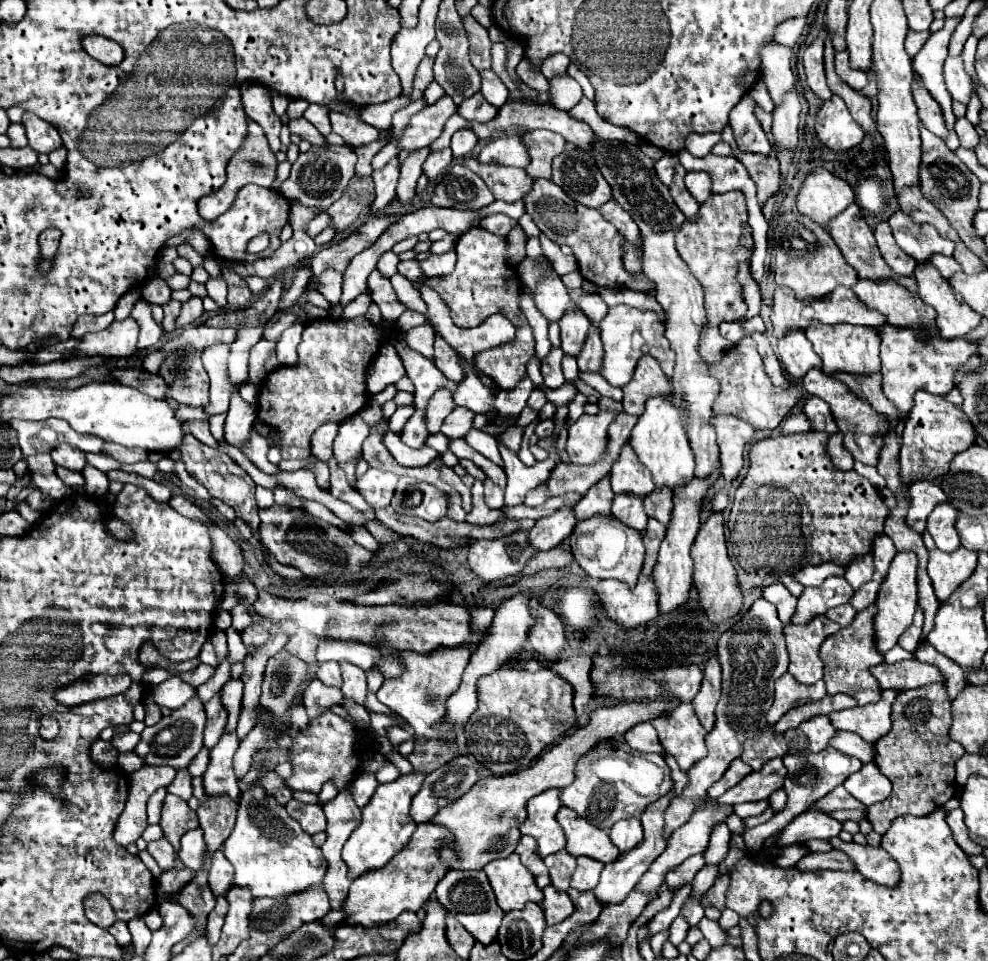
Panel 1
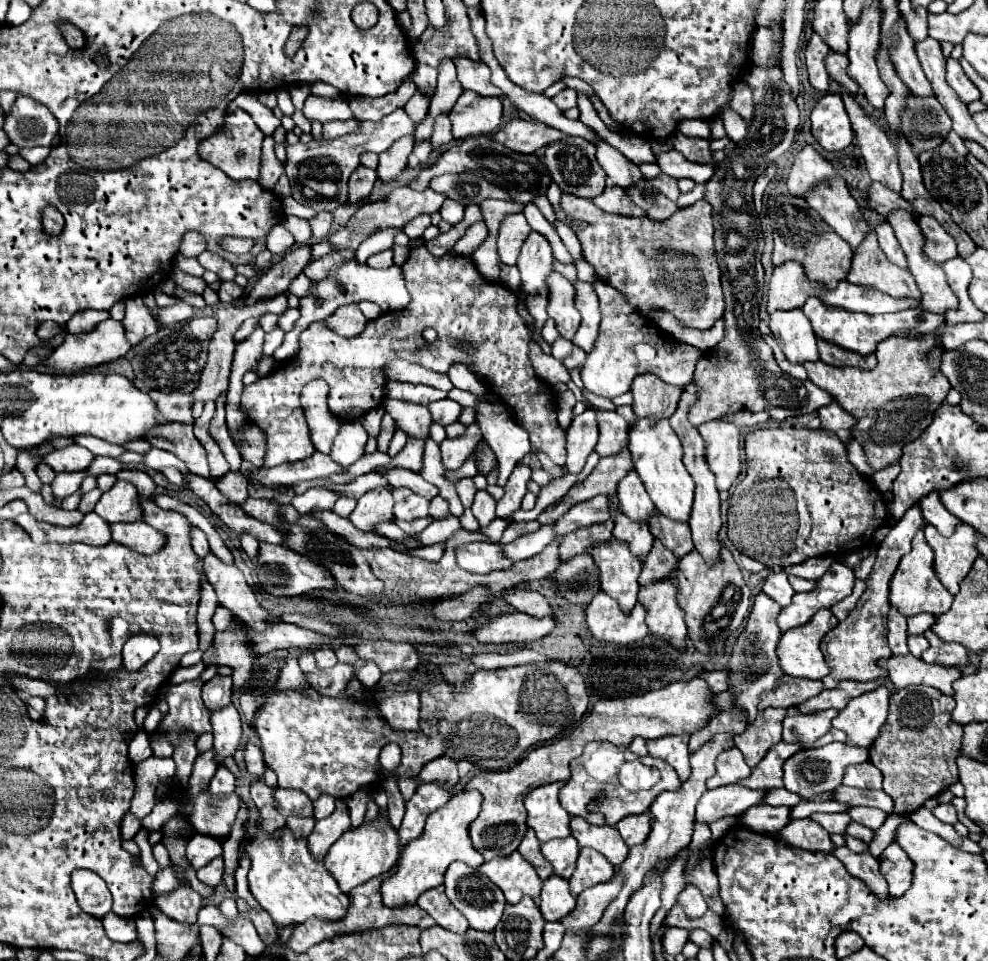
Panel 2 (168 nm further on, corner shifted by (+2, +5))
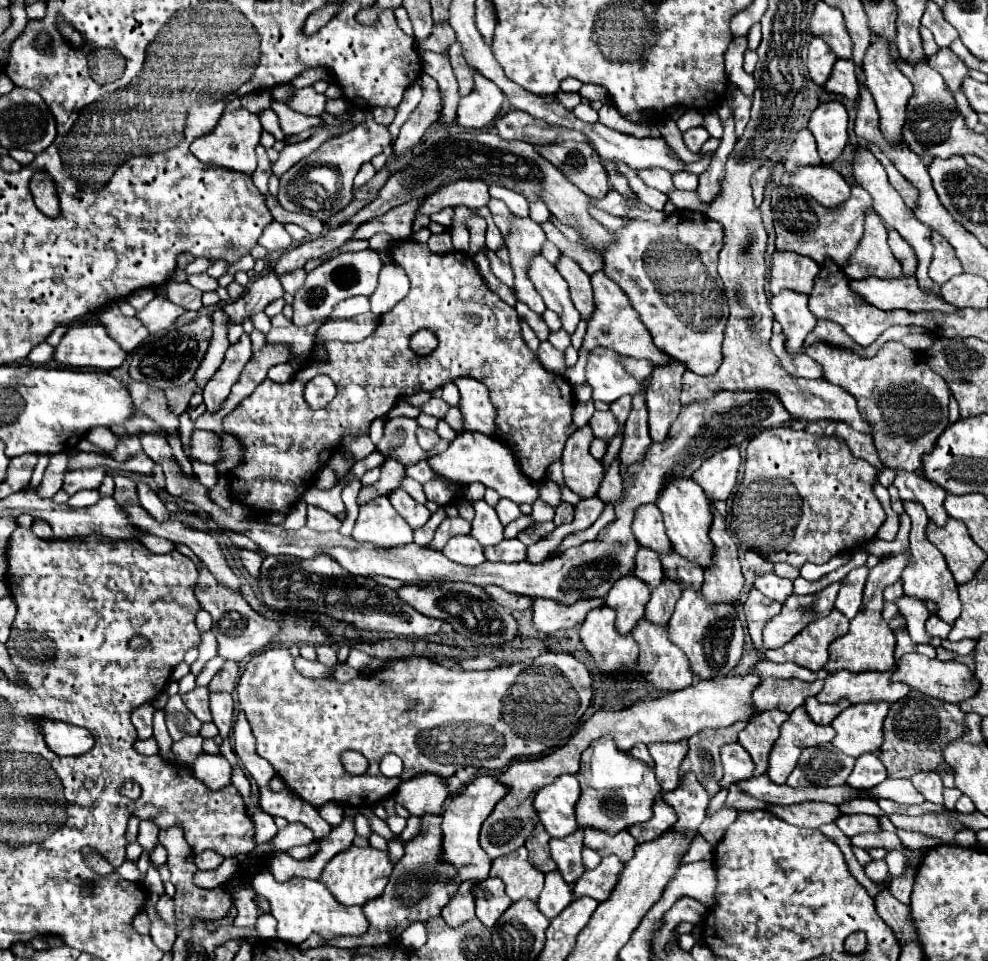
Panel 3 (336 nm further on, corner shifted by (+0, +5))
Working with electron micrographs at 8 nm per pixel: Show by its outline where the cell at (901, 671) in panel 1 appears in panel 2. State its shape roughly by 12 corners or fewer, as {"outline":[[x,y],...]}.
{"outline":[[909,655],[881,659],[901,689],[929,685],[953,695],[957,667],[929,665]]}

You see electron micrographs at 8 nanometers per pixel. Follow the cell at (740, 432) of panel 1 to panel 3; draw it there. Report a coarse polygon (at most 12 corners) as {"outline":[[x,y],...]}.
{"outline":[[727,447],[691,479],[711,501],[723,501],[737,483],[741,455]]}

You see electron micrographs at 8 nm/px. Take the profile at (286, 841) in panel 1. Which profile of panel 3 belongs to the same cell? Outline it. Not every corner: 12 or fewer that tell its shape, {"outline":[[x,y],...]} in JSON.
{"outline":[[261,869],[251,887],[271,903],[277,937],[301,945],[359,937],[361,907],[347,909],[321,881],[277,883]]}

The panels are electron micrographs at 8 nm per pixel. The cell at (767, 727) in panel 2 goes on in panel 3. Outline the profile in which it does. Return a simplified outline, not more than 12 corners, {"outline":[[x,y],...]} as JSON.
{"outline":[[763,711],[739,733],[739,743],[767,771],[769,753],[787,713]]}

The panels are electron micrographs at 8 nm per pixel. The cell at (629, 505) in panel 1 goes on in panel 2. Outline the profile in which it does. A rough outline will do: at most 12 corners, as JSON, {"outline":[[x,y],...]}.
{"outline":[[613,515],[613,537],[627,541],[633,555],[649,553],[649,525]]}

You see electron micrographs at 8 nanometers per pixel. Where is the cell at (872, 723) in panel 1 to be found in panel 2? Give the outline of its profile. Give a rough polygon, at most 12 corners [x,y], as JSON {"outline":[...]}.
{"outline":[[869,691],[839,711],[847,743],[871,747],[887,719],[891,691]]}

